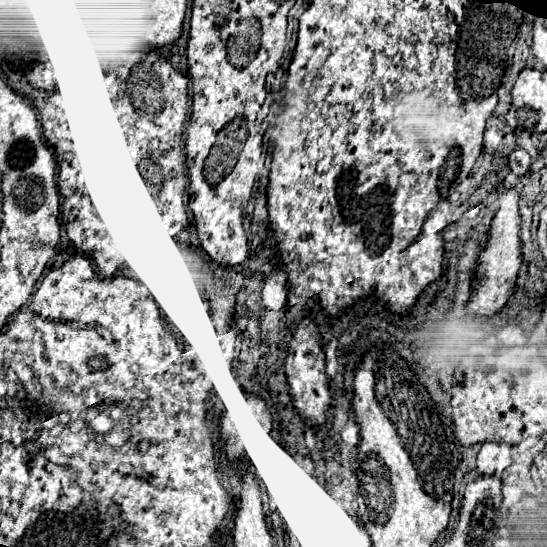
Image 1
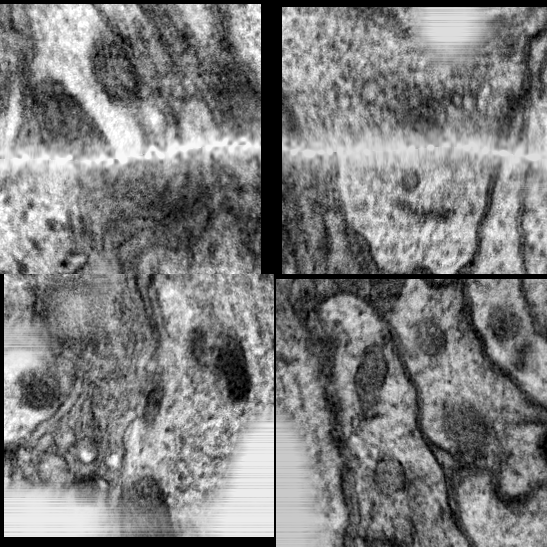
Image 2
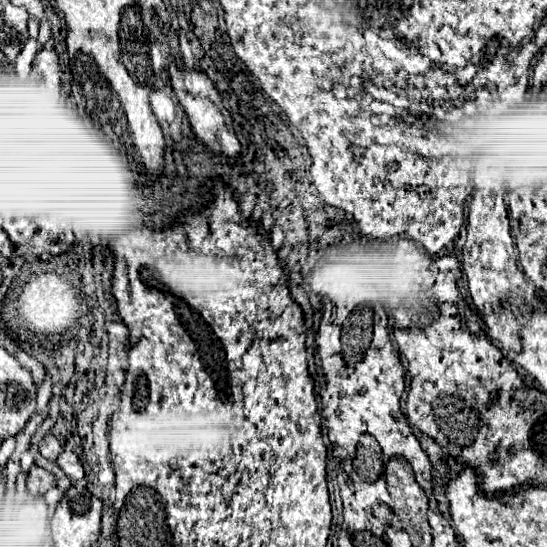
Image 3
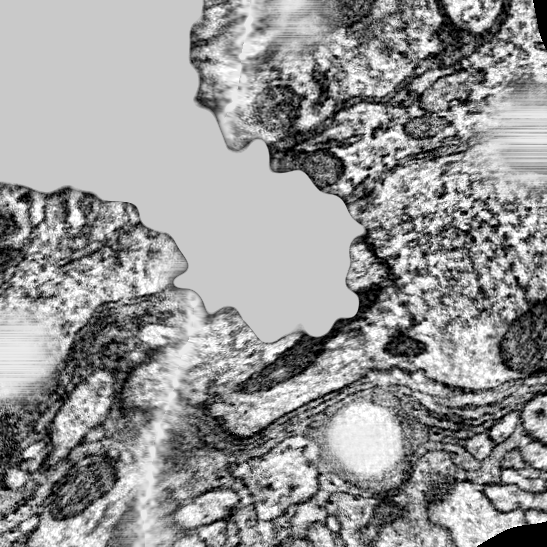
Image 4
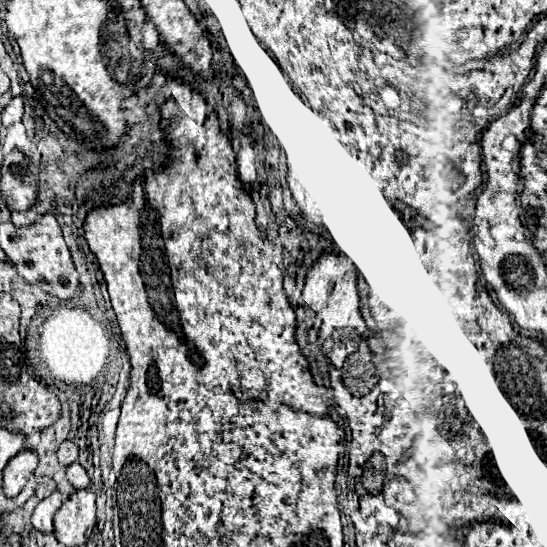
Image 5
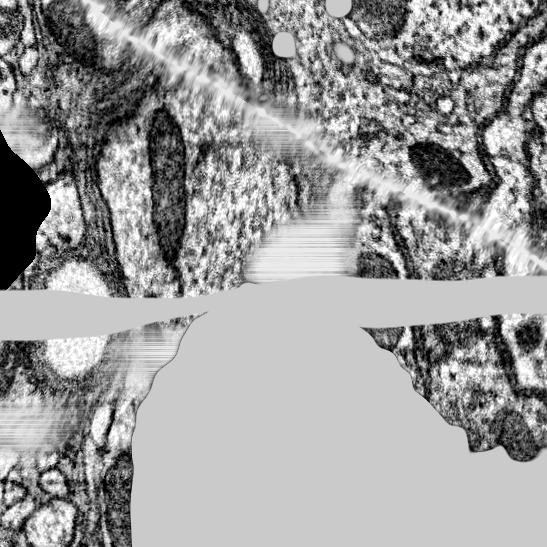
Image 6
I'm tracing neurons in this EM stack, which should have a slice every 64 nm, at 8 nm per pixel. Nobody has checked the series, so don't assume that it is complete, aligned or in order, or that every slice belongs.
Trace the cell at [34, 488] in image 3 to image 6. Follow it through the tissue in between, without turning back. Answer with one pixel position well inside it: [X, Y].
[14, 492]

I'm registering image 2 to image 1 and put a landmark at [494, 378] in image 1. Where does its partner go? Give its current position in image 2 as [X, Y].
[52, 239]

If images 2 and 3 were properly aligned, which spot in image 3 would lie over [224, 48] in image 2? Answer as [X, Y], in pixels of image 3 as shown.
[225, 42]

